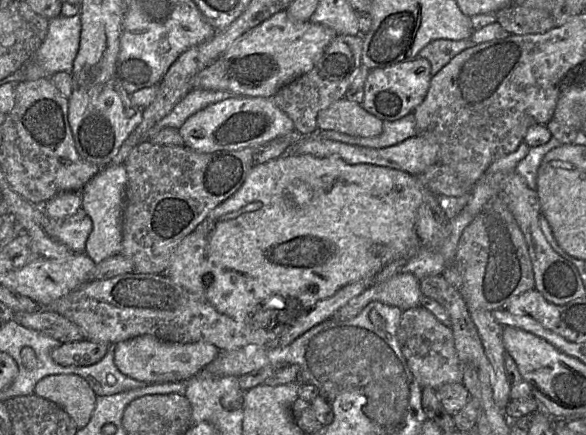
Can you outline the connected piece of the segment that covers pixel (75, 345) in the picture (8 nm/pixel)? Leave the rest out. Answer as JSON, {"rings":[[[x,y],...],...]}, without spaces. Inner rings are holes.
{"rings":[[[86,339],[62,343],[51,352],[53,361],[62,366],[90,366],[99,362],[107,353],[109,344]]]}

